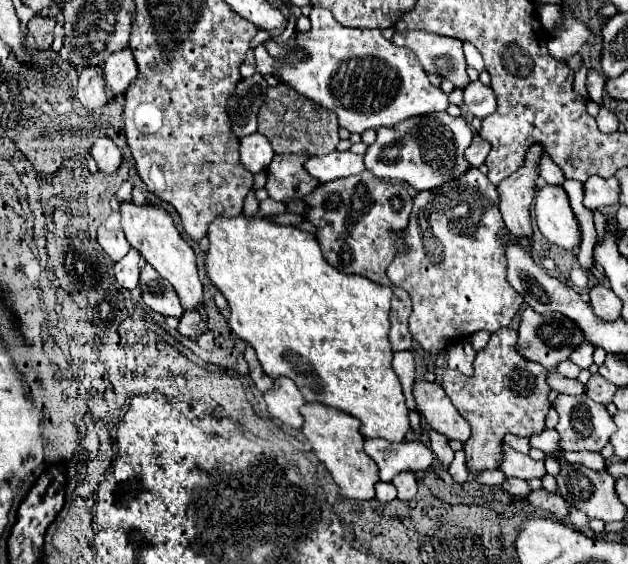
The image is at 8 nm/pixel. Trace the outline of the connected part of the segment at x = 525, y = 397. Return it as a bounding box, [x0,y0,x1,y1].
[442,328,550,474]

